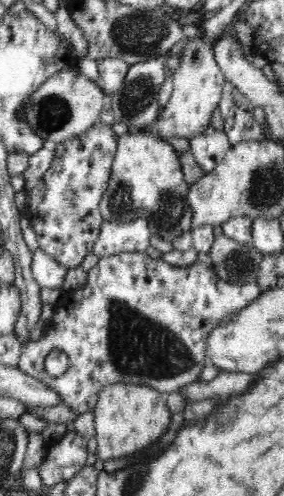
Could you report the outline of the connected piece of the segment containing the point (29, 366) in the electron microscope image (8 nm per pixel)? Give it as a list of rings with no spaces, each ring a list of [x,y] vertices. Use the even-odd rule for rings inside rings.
[[[123,252],[98,258],[98,262],[87,272],[84,284],[76,290],[63,290],[60,298],[53,303],[54,312],[52,318],[47,322],[45,335],[37,341],[27,341],[26,344],[22,346],[22,352],[17,367],[31,377],[37,378],[37,380],[45,383],[50,389],[57,390],[62,396],[63,405],[73,408],[78,416],[93,411],[99,400],[98,394],[107,385],[134,384],[148,386],[167,395],[170,392],[180,391],[183,387],[187,387],[189,383],[199,378],[199,373],[201,373],[201,369],[205,367],[205,361],[207,361],[207,337],[209,337],[209,333],[211,333],[225,317],[229,317],[229,315],[237,313],[239,309],[247,307],[247,305],[254,299],[257,299],[259,295],[261,295],[261,293],[256,282],[251,282],[243,286],[227,283],[215,273],[213,268],[204,263],[195,263],[195,265],[189,265],[189,267],[177,267],[168,264],[161,258],[151,258],[151,256],[144,252]],[[54,349],[61,349],[61,351],[65,351],[65,353],[69,355],[69,367],[67,367],[67,371],[59,377],[47,375],[47,371],[45,371],[43,367],[45,357]]]

